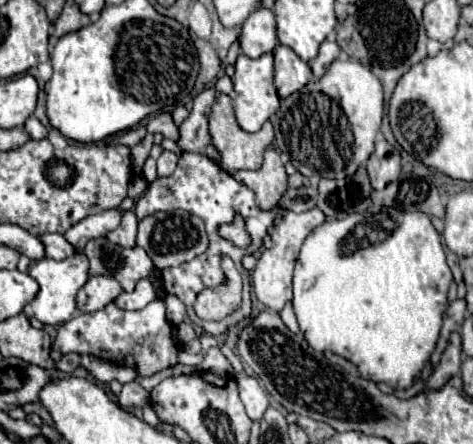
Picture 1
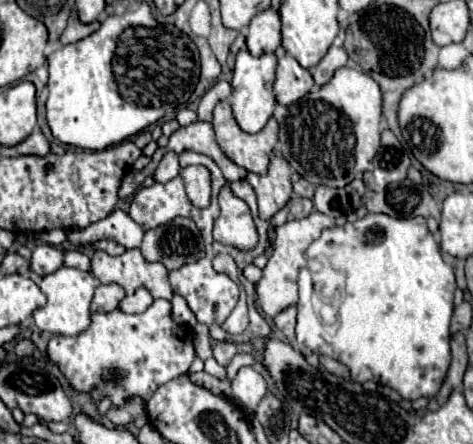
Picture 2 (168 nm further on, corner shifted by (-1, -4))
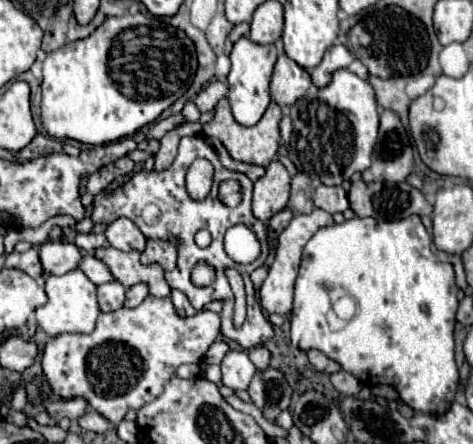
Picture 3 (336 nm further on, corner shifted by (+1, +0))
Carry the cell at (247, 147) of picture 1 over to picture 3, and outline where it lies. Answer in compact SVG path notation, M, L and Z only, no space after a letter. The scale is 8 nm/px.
M222 98L218 104L216 104L216 112L214 112L214 118L204 124L204 134L208 136L214 136L218 138L228 154L234 158L234 160L240 160L240 162L248 162L248 164L256 164L256 166L268 166L272 162L272 158L276 158L276 152L278 152L278 142L280 142L280 130L278 130L278 122L282 118L282 112L280 112L280 106L276 102L270 102L268 110L264 112L262 120L256 124L256 126L240 126L232 112L230 112L230 104L226 98Z

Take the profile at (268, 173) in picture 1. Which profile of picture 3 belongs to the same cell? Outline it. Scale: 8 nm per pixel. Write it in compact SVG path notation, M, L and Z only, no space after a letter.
M274 160L266 168L266 174L254 182L252 212L258 220L266 222L274 212L280 212L288 204L290 176L282 162Z

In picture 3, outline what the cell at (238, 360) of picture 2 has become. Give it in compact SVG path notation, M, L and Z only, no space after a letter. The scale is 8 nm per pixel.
M256 346L252 350L248 350L248 356L250 360L256 364L256 368L262 372L268 368L268 362L270 362L270 352L264 348L264 346Z

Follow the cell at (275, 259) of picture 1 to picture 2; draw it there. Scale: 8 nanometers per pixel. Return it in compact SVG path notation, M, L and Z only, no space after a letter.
M312 212L310 216L302 220L290 220L284 226L276 230L276 242L274 242L274 254L270 256L262 280L256 284L256 294L258 294L258 304L268 316L276 316L288 306L294 306L298 302L298 272L300 268L306 266L304 252L306 248L322 234L322 230L332 228L334 218L322 214L322 212Z

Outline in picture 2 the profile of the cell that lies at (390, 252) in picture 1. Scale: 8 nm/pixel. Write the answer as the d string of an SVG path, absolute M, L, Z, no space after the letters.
M366 214L356 222L324 230L322 236L306 250L306 256L310 260L326 260L330 266L344 266L346 300L340 304L338 322L334 326L322 324L322 318L314 308L314 302L310 300L310 296L314 294L312 272L308 268L300 270L300 300L296 324L296 340L300 352L304 356L330 356L348 366L356 382L362 384L374 380L382 386L394 388L404 400L418 400L422 396L432 398L440 390L440 384L444 382L448 364L452 360L450 318L454 312L456 280L452 266L448 266L440 256L440 248L432 238L426 220L422 216L390 218L386 214Z

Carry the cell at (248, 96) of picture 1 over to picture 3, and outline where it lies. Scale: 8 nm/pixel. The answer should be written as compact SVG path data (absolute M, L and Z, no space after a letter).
M242 38L234 44L230 52L230 60L232 60L232 70L228 74L228 100L232 114L238 124L254 126L264 116L270 104L268 84L270 84L272 70L276 64L276 46L274 44L260 46L260 44L250 42L248 38Z

